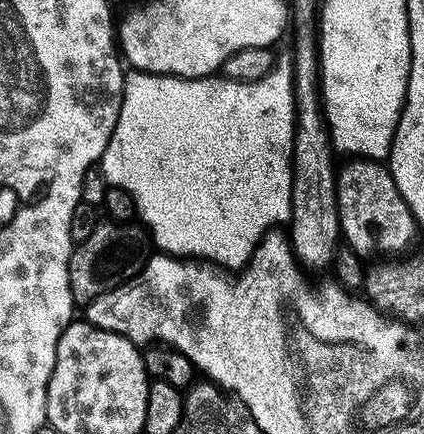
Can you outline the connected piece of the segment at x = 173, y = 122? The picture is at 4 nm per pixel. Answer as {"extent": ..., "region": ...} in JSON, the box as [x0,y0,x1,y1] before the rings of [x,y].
{"extent":[100,62,294,273],"region":[[[279,62],[270,75],[255,83],[238,83],[225,77],[209,79],[173,79],[170,75],[144,75],[130,73],[126,76],[126,91],[120,109],[120,121],[112,141],[100,164],[101,178],[111,188],[123,190],[135,201],[137,218],[144,224],[153,246],[161,254],[173,255],[176,259],[205,261],[230,273],[241,273],[250,264],[251,257],[262,244],[265,235],[281,225],[289,224],[292,213],[292,181],[294,180],[294,68],[289,62]]]}

